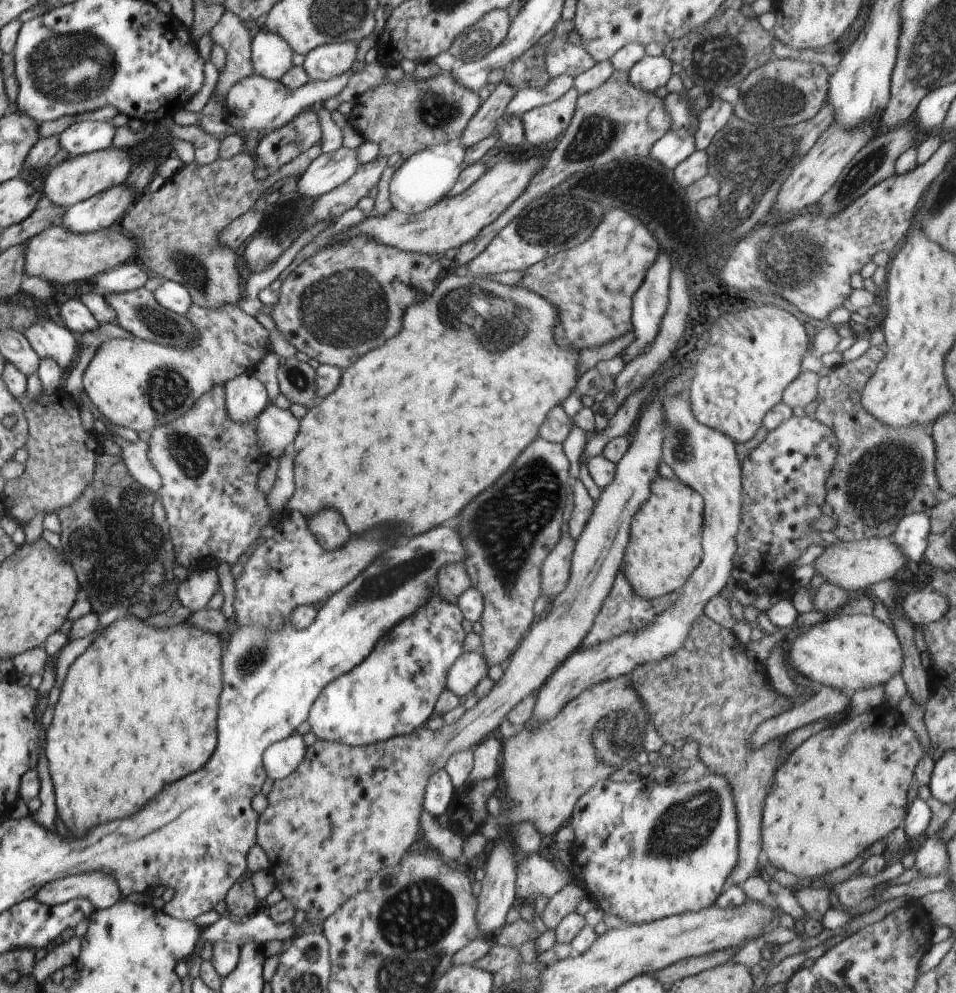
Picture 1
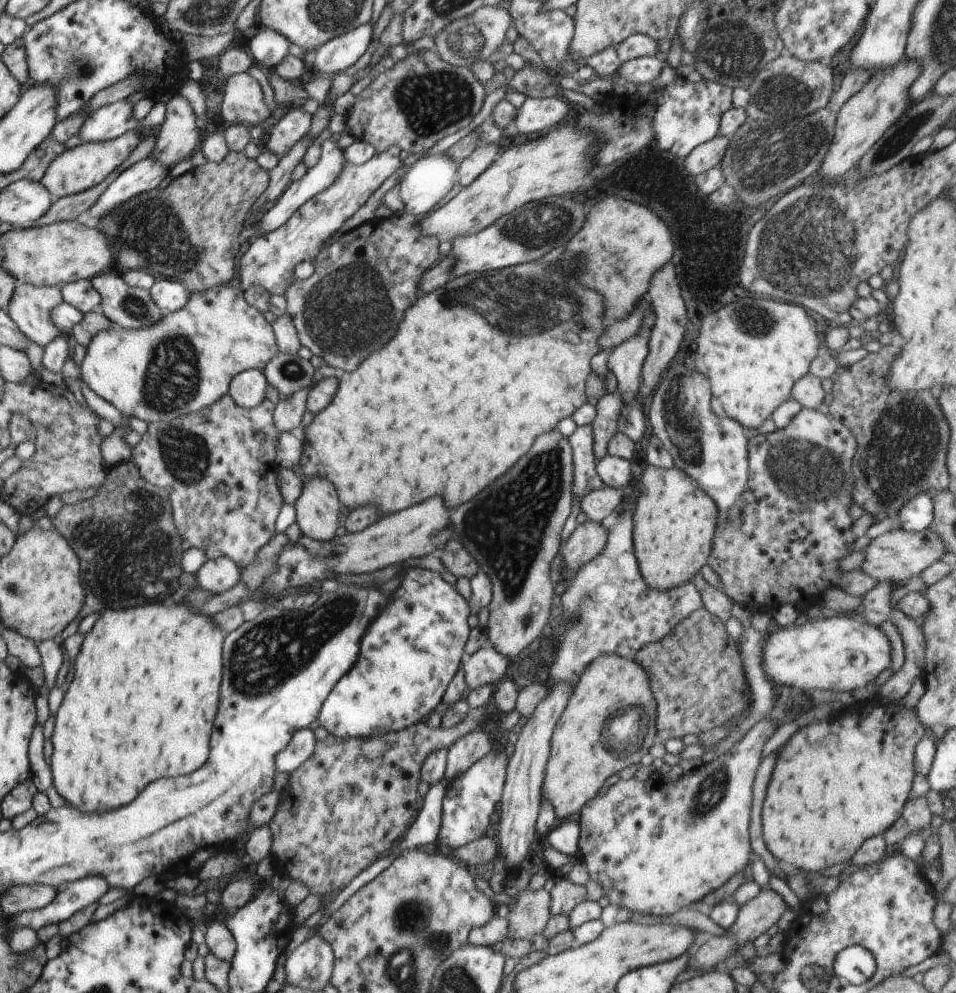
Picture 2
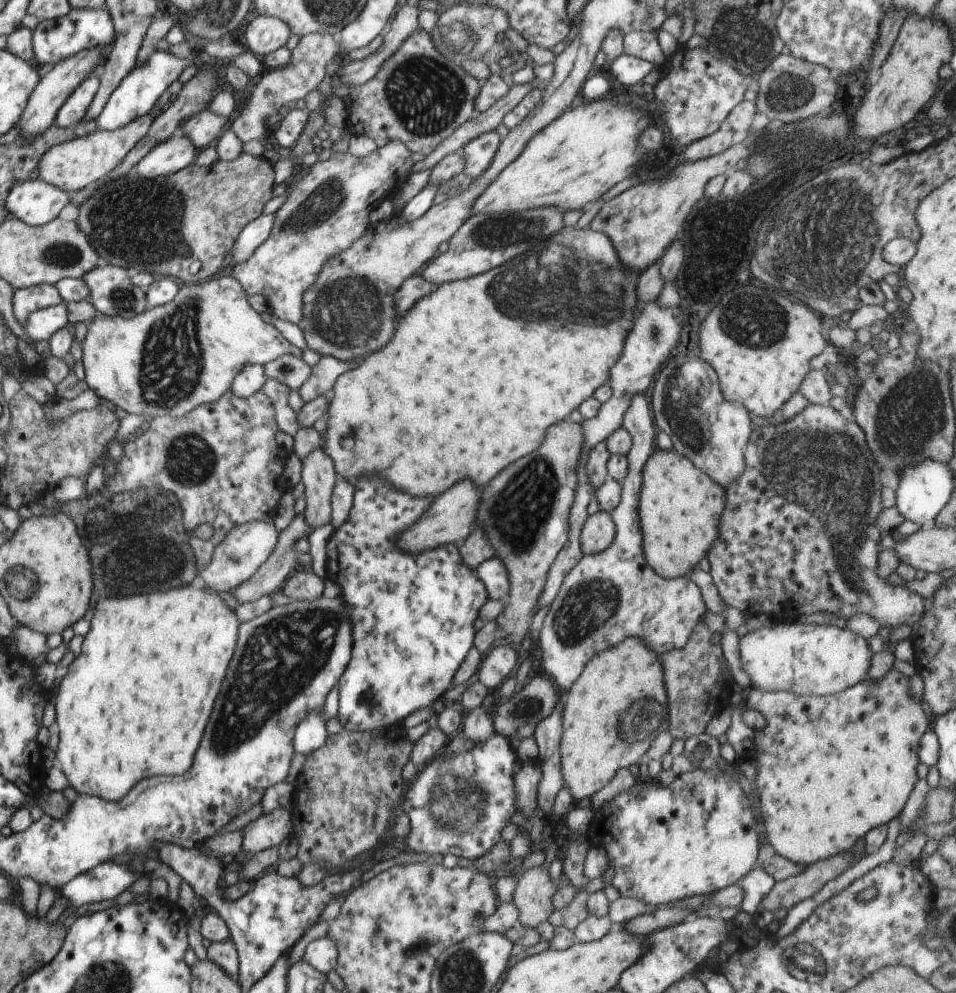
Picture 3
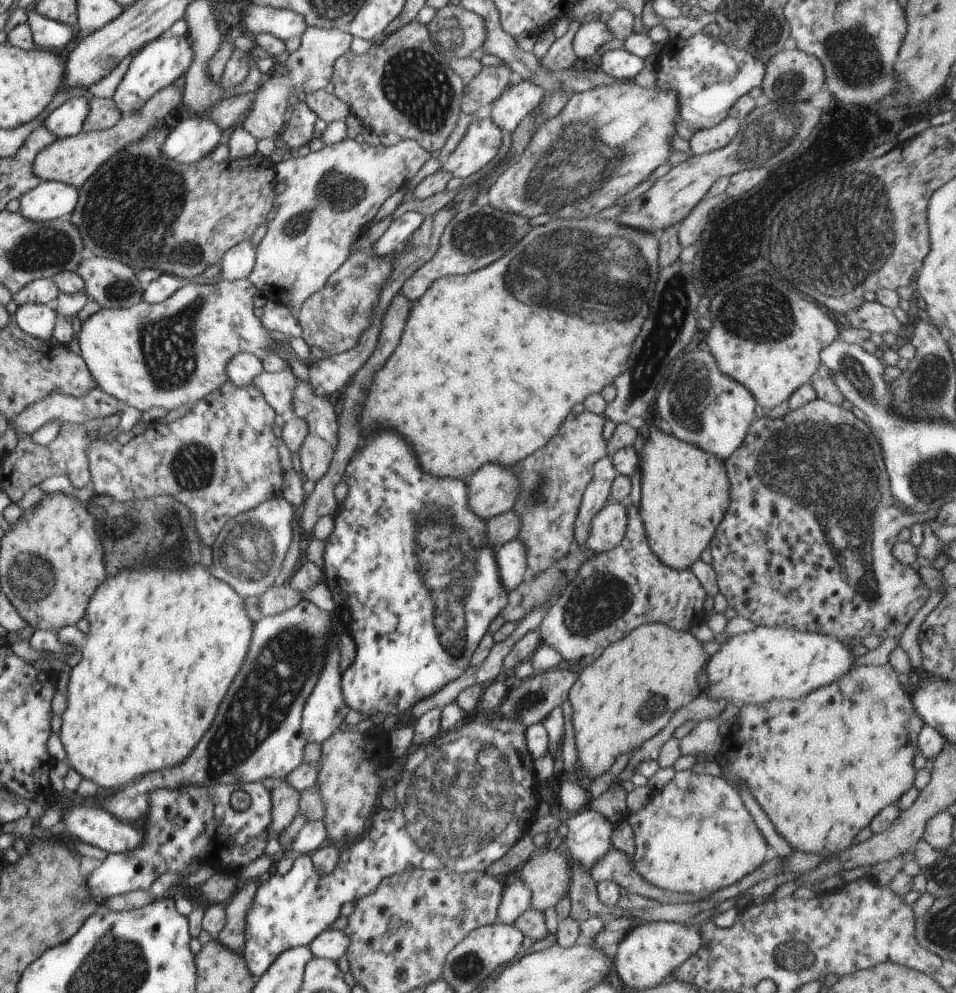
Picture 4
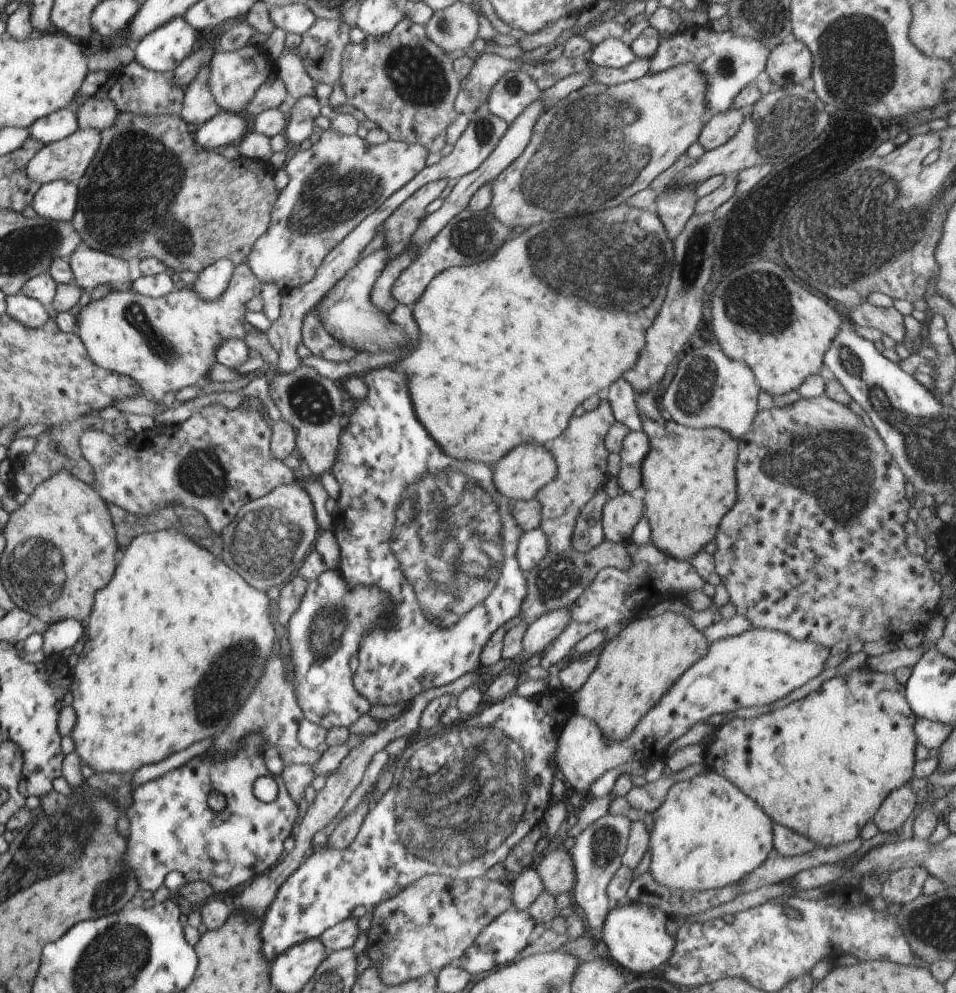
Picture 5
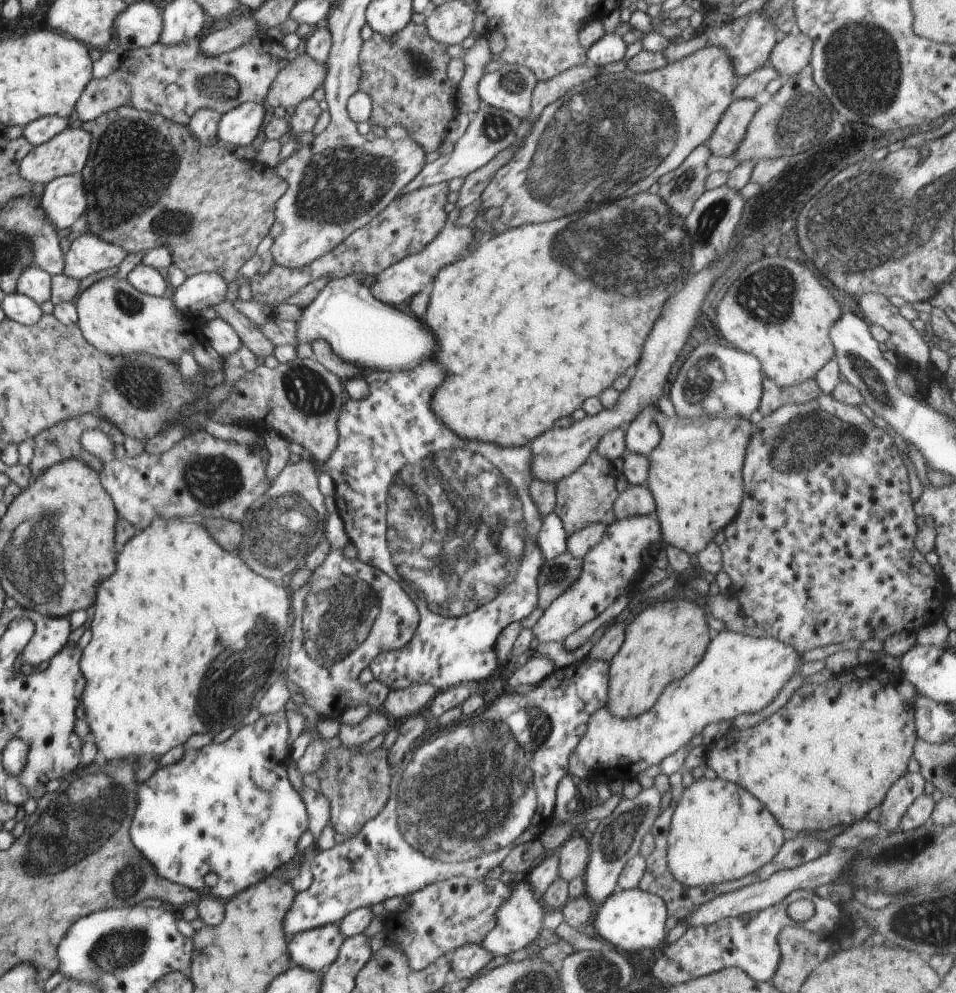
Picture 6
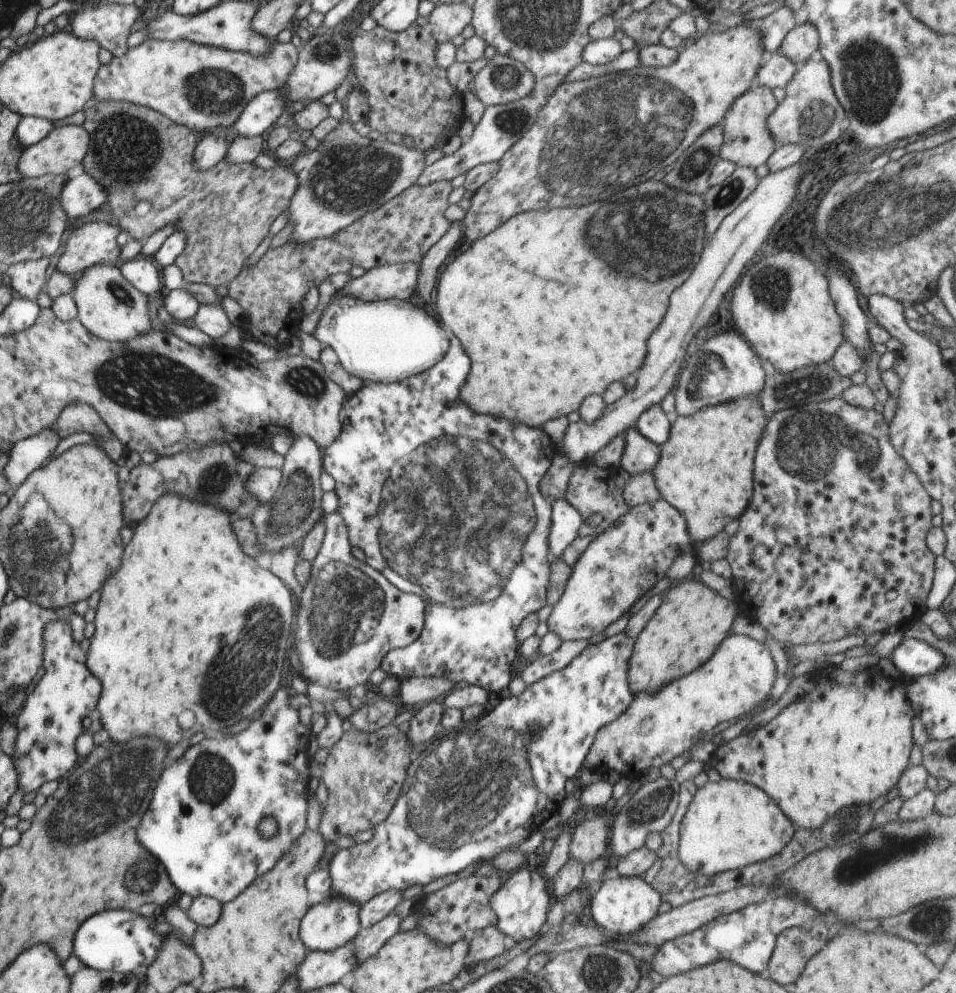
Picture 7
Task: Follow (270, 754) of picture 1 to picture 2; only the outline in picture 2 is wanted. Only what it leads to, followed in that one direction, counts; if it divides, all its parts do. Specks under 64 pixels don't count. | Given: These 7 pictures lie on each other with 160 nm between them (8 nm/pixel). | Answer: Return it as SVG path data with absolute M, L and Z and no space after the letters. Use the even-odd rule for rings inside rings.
M306 728L296 731L288 743L288 746L276 755L276 766L278 772L289 772L296 770L315 751L317 740L314 733Z

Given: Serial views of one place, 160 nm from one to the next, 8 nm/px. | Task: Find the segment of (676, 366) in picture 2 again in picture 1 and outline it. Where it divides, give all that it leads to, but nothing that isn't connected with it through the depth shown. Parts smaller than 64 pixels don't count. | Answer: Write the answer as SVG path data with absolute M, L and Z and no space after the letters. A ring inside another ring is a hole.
M678 393L668 397L663 402L665 416L665 437L662 447L662 460L672 468L675 476L684 484L694 488L700 496L703 496L704 506L704 530L702 534L703 557L696 570L690 575L686 584L680 590L678 600L662 614L655 618L652 625L636 631L635 633L624 633L599 645L584 649L582 647L574 651L564 662L561 662L556 670L548 677L548 680L536 692L537 699L531 714L527 720L528 727L541 727L548 721L556 718L557 714L583 690L588 689L597 682L604 679L616 678L632 672L638 665L644 665L650 661L660 661L668 654L676 652L687 639L691 624L704 613L706 603L726 586L726 580L730 578L734 553L737 549L736 535L739 531L742 506L742 481L739 454L736 452L735 442L724 431L713 429L696 420L691 409L691 398L688 394Z

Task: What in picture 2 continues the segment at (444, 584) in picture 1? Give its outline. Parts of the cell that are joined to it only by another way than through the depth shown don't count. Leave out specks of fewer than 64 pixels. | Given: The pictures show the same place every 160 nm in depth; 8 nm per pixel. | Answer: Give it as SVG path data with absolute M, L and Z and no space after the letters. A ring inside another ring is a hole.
M450 538L443 551L441 562L458 578L466 576L471 579L480 570L477 560L468 552L460 539Z

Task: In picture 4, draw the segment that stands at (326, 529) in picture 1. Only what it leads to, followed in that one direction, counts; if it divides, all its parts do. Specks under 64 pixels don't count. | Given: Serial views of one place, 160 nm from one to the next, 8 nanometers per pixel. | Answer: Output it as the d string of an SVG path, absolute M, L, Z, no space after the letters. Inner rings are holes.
M298 380L292 393L292 416L305 420L308 425L308 432L304 442L299 448L300 466L302 474L307 479L320 480L328 472L335 448L337 447L337 422L339 415L329 397L317 395L310 381Z

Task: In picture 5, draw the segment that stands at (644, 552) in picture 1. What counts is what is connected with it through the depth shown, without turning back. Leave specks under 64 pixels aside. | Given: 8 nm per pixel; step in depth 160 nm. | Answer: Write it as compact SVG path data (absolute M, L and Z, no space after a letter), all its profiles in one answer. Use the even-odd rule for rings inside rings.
M650 386L650 390L648 390L648 392L640 392L640 394L637 394L636 400L637 410L642 422L642 432L648 436L648 444L650 444L650 449L648 450L648 454L646 454L640 469L642 478L641 485L645 490L645 496L643 499L643 516L646 517L648 524L650 524L650 543L652 543L656 549L666 554L666 556L674 558L674 560L678 560L678 562L690 562L691 559L695 557L698 552L700 552L700 550L703 550L710 542L712 542L712 540L715 540L717 531L719 530L718 526L720 526L722 518L734 507L734 504L736 503L737 486L735 469L736 462L738 461L738 440L734 440L728 432L724 432L724 430L720 430L720 428L686 428L686 426L677 424L672 419L670 421L664 420L660 410L660 402L657 398L654 398L654 394L650 392L652 387L653 386Z

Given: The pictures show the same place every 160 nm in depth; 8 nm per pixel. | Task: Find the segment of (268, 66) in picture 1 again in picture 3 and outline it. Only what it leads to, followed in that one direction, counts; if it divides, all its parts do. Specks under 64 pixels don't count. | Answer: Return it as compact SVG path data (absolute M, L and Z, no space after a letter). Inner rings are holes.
M259 15L244 30L248 50L259 58L284 47L290 38L291 26L284 19Z

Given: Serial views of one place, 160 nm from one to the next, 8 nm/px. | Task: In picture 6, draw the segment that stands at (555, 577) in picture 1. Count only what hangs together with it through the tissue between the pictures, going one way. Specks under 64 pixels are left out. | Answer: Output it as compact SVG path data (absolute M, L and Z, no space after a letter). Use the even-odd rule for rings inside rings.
M629 485L613 506L617 520L656 511L655 499L646 485Z

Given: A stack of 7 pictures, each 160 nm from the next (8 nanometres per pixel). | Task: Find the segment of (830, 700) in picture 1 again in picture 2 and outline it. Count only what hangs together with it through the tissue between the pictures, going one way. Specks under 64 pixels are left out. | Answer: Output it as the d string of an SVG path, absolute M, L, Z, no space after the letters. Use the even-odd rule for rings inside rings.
M768 716L758 722L746 734L732 746L727 752L717 759L703 764L700 768L683 773L677 782L668 780L660 782L660 776L652 776L645 781L636 780L634 777L629 780L619 780L606 793L600 792L598 797L590 799L581 808L579 829L581 832L579 838L579 858L586 863L589 870L589 878L600 882L603 888L603 894L608 896L610 904L620 905L634 912L654 916L664 916L672 914L680 908L688 908L698 899L704 898L708 893L719 889L726 884L732 877L739 873L746 872L750 867L750 852L753 851L750 842L750 819L751 819L751 802L753 799L753 784L758 767L761 763L761 750L764 743L776 731L776 727Z

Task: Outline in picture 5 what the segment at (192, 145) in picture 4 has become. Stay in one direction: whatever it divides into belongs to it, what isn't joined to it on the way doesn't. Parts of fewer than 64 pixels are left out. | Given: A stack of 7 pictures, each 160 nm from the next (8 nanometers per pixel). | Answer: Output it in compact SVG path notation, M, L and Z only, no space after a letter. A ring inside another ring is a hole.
M220 109L208 122L193 128L192 140L204 150L218 150L237 144L251 130L251 119L244 113Z

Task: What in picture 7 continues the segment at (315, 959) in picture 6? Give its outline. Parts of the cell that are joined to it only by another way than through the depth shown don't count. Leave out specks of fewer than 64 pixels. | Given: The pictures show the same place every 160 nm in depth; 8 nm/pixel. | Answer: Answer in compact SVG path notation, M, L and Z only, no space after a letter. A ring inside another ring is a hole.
M327 893L321 902L312 905L308 913L302 918L299 934L304 948L309 952L332 952L344 944L352 943L356 934L361 930L358 920L360 908L360 904L356 904L352 900Z

